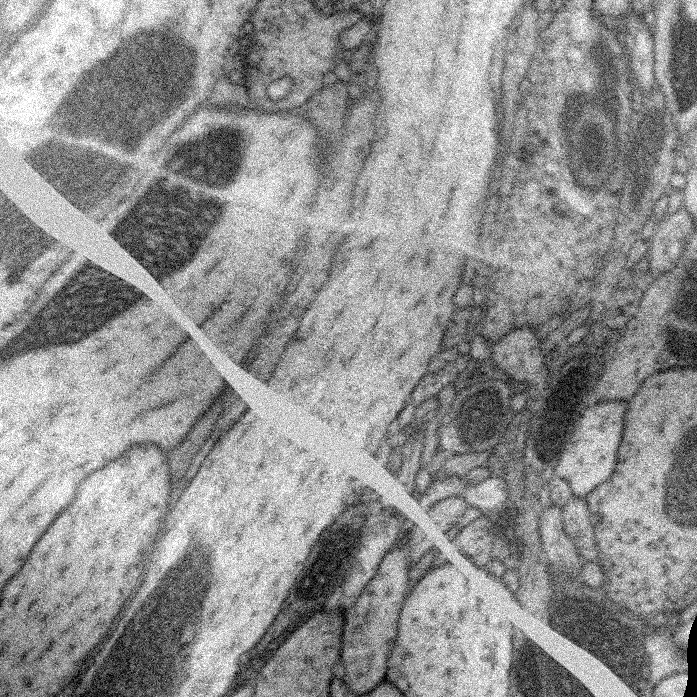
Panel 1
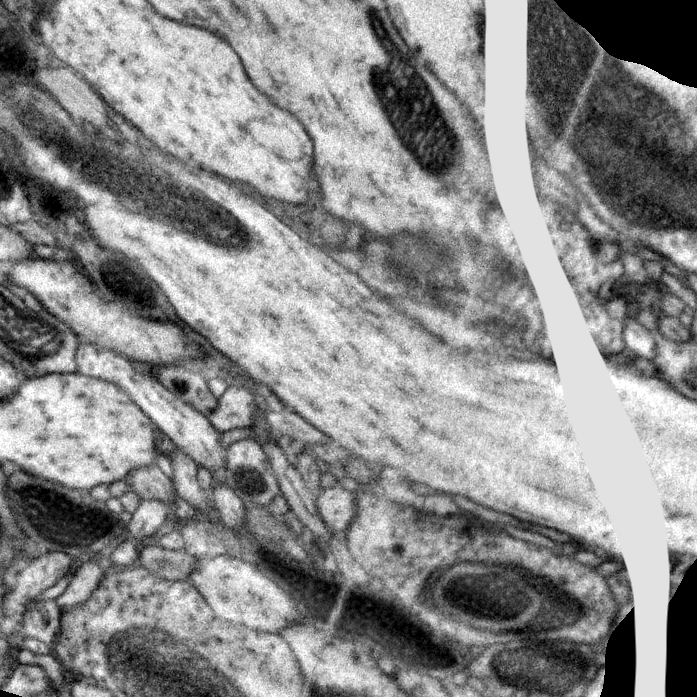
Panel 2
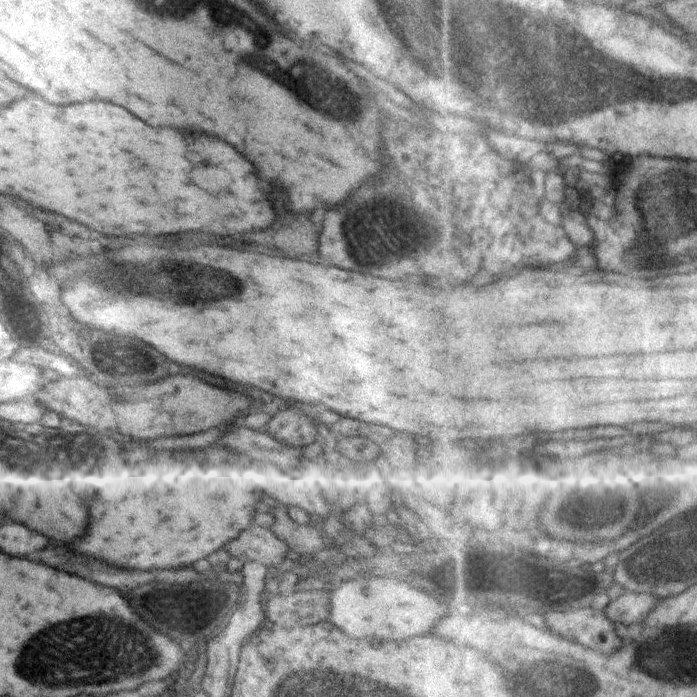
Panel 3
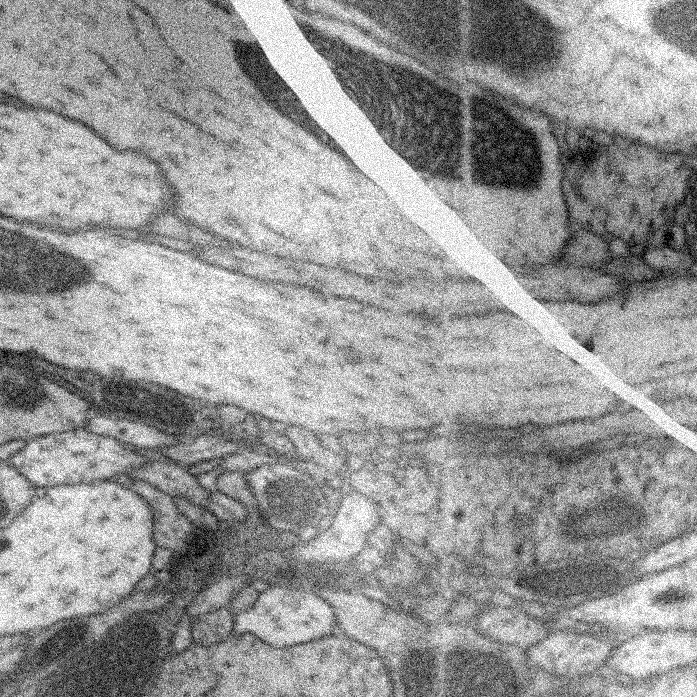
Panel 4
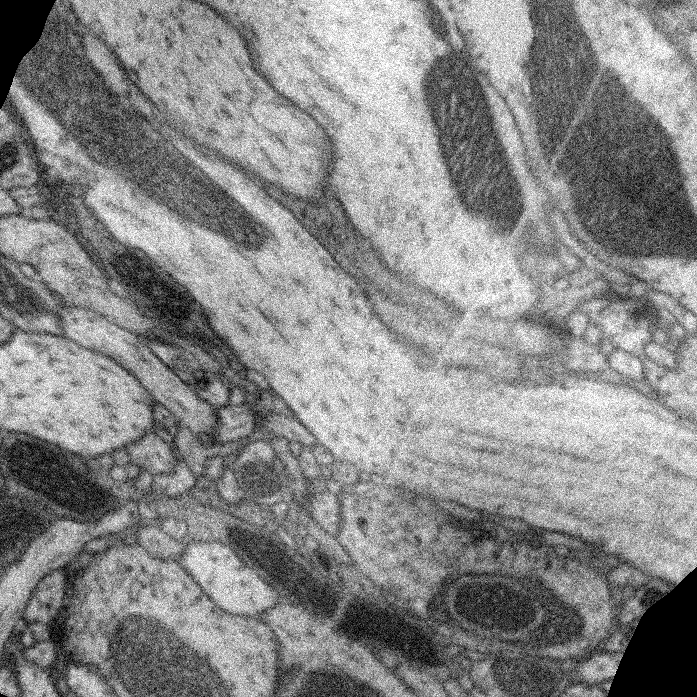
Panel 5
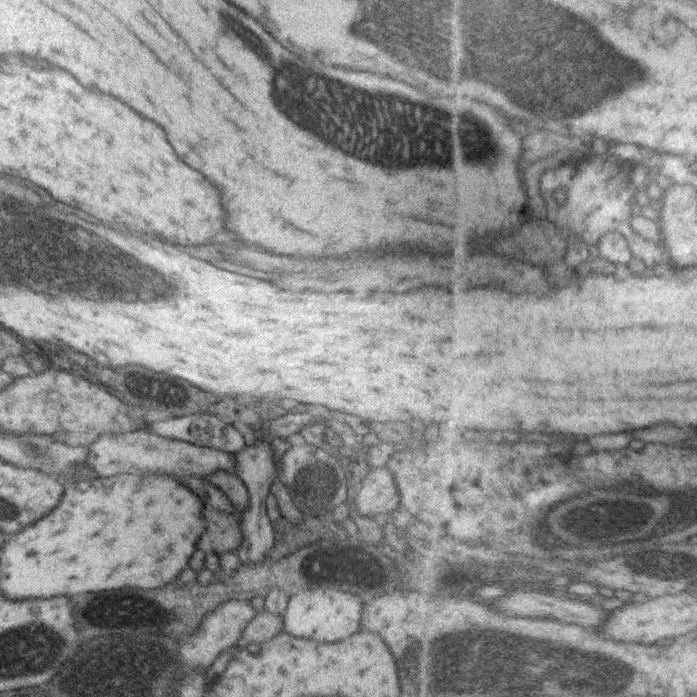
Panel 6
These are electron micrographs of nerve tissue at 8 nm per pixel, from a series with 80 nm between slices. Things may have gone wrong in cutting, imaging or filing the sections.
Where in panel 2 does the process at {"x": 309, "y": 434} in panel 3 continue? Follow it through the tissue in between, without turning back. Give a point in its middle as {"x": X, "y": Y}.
{"x": 235, "y": 407}

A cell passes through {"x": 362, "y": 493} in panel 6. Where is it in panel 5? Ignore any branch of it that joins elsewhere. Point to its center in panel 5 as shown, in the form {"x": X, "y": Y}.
{"x": 324, "y": 508}

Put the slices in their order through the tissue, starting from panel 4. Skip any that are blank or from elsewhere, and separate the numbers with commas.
4, 1, 6, 5, 2, 3

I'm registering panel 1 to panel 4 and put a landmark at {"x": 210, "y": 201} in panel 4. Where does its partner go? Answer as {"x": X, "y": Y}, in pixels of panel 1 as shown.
{"x": 159, "y": 435}

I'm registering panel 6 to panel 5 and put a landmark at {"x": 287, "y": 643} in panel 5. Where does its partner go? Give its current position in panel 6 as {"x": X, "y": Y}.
{"x": 402, "y": 636}

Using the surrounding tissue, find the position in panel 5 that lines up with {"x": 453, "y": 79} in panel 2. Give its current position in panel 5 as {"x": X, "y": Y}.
{"x": 505, "y": 86}

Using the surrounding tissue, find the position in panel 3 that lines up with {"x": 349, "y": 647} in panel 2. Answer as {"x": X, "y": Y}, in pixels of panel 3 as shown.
{"x": 485, "y": 614}

